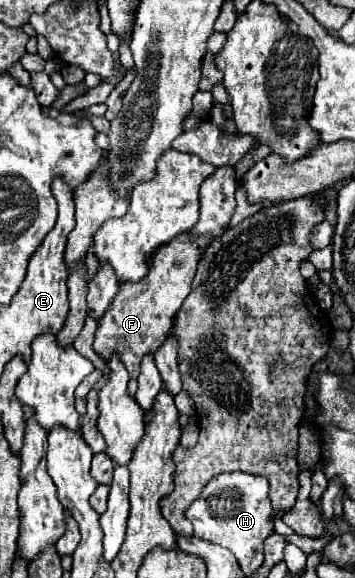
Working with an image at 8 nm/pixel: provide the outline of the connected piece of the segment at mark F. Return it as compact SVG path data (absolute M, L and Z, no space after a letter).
M189 232L173 238L173 242L161 246L153 254L149 274L137 284L119 284L119 294L113 298L111 308L99 320L95 332L93 350L103 359L108 360L114 352L125 364L131 378L139 376L139 364L145 354L155 352L165 340L173 318L181 308L183 300L191 292L199 256L211 238L193 238Z

